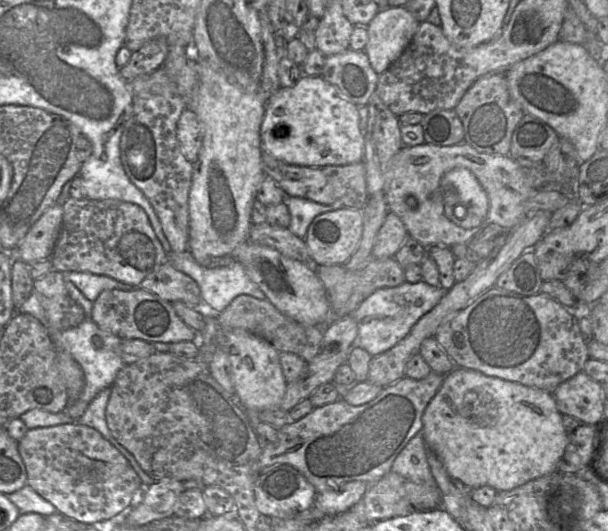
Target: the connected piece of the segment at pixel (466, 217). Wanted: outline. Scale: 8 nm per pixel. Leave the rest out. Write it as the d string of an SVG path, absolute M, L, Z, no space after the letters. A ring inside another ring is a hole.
M455 168L446 172L440 181L441 186L453 185L468 207L464 214L453 214L446 206L444 214L454 224L464 229L481 226L489 211L489 198L473 173L467 168Z

